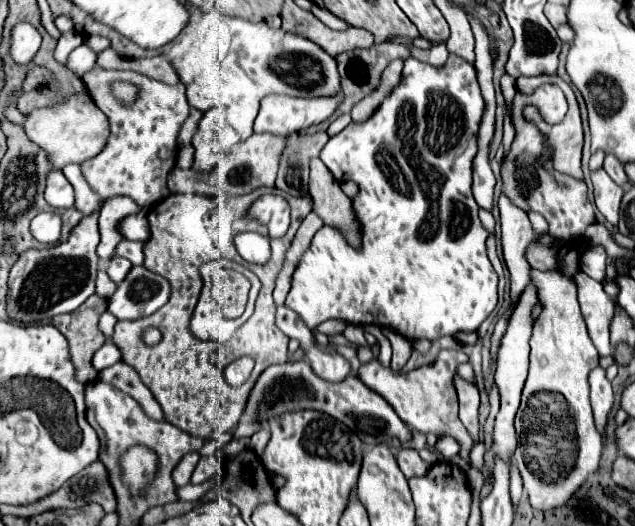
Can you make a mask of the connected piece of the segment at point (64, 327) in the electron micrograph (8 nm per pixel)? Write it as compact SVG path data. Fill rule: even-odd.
M93 294L75 312L49 318L49 324L53 324L69 340L69 350L77 370L77 380L83 384L99 376L99 372L91 364L91 358L107 342L103 332L97 328L99 316L105 310L107 310L107 300Z

